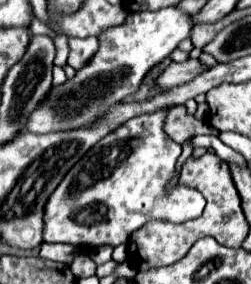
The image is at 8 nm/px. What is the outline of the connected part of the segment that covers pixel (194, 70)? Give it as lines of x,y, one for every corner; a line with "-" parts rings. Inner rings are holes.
188,59
184,63
172,63
168,69
164,69
164,73
158,77
158,85
164,89
176,87
180,83
188,83
192,79
196,79
196,75
204,73
204,65
200,59

